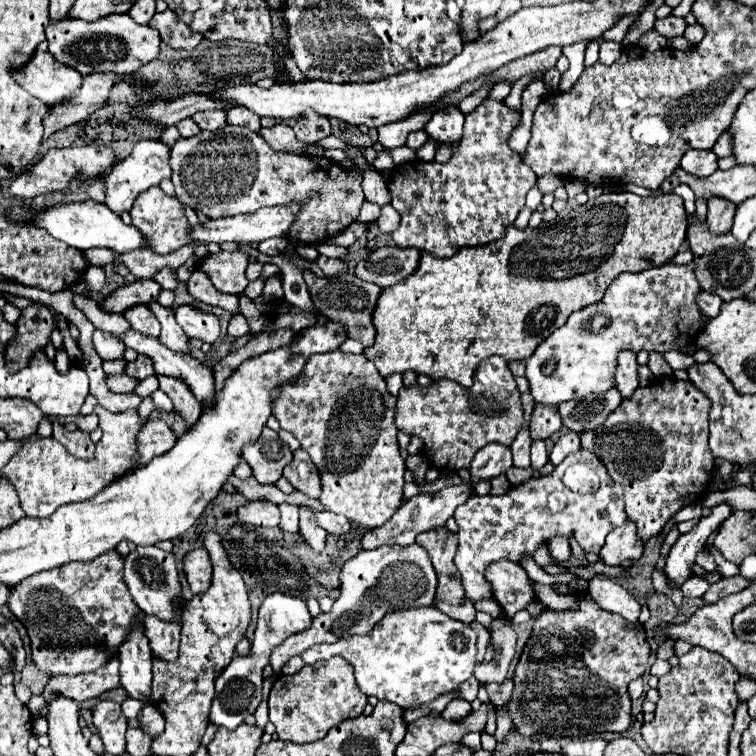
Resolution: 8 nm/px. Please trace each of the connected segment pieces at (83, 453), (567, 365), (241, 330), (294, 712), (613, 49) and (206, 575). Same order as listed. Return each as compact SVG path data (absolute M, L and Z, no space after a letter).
M52 422L52 436L56 440L60 440L60 444L66 446L66 450L76 456L76 458L84 458L84 460L92 460L94 456L94 442L90 440L88 432L76 430L76 432L68 432L60 422Z
M690 262L684 266L664 264L644 270L640 274L620 274L598 304L588 306L580 312L572 312L568 322L562 328L556 328L548 336L548 340L544 340L544 344L540 344L540 348L536 348L536 352L526 360L526 378L530 382L530 392L534 402L558 406L566 400L576 400L588 394L602 394L610 390L614 386L618 352L622 350L630 350L634 354L638 354L640 350L660 352L660 354L676 350L686 354L690 346L694 350L700 350L696 346L696 336L706 326L708 318L700 312L696 304L696 294L702 290L694 270L696 264Z
M236 314L232 320L230 320L230 326L228 326L228 336L244 336L248 332L248 322L242 314Z
M340 656L316 662L314 666L304 666L294 676L278 676L268 698L270 722L276 726L280 740L290 742L322 740L330 728L344 720L358 718L366 704L366 696L356 688L352 666L346 660L340 660Z
M602 42L600 44L600 62L610 66L616 58L620 58L622 54L622 46L616 42Z
M204 548L188 552L184 556L184 572L192 592L194 594L204 592L212 580L212 564L210 564L208 552Z

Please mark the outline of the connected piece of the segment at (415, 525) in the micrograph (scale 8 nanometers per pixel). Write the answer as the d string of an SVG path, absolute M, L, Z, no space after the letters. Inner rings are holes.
M460 484L460 486L448 486L444 490L440 490L438 494L434 496L414 496L410 500L406 500L406 504L402 508L398 508L394 512L394 516L382 524L380 528L374 528L374 530L368 530L362 538L362 548L364 550L370 550L370 548L378 548L382 544L388 544L388 546L408 546L414 542L414 538L420 534L420 532L426 532L426 530L434 530L434 528L440 528L440 526L446 526L446 520L454 516L454 510L456 506L464 504L468 500L468 486L466 484Z

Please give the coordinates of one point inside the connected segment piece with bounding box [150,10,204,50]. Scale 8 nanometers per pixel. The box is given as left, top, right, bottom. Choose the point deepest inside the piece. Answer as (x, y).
(173, 31)

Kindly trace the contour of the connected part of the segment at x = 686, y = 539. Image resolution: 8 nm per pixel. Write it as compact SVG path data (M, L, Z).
M722 502L712 508L710 516L702 516L688 534L682 534L676 540L676 544L672 546L668 554L666 568L664 568L672 586L682 586L692 576L690 568L696 560L698 550L708 544L710 534L732 514L734 514L734 508L728 502Z

